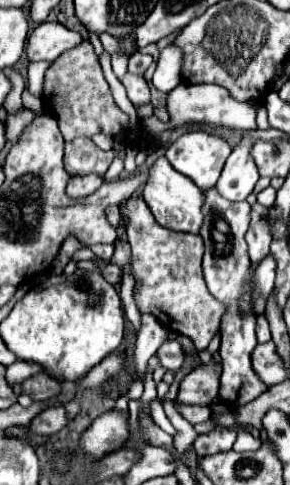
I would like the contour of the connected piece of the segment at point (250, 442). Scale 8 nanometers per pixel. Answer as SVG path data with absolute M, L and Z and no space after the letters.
M240 430L240 432L238 432L238 438L236 438L234 446L232 446L232 450L236 450L236 452L246 452L246 450L258 450L260 446L262 446L260 440L256 440L252 434Z

